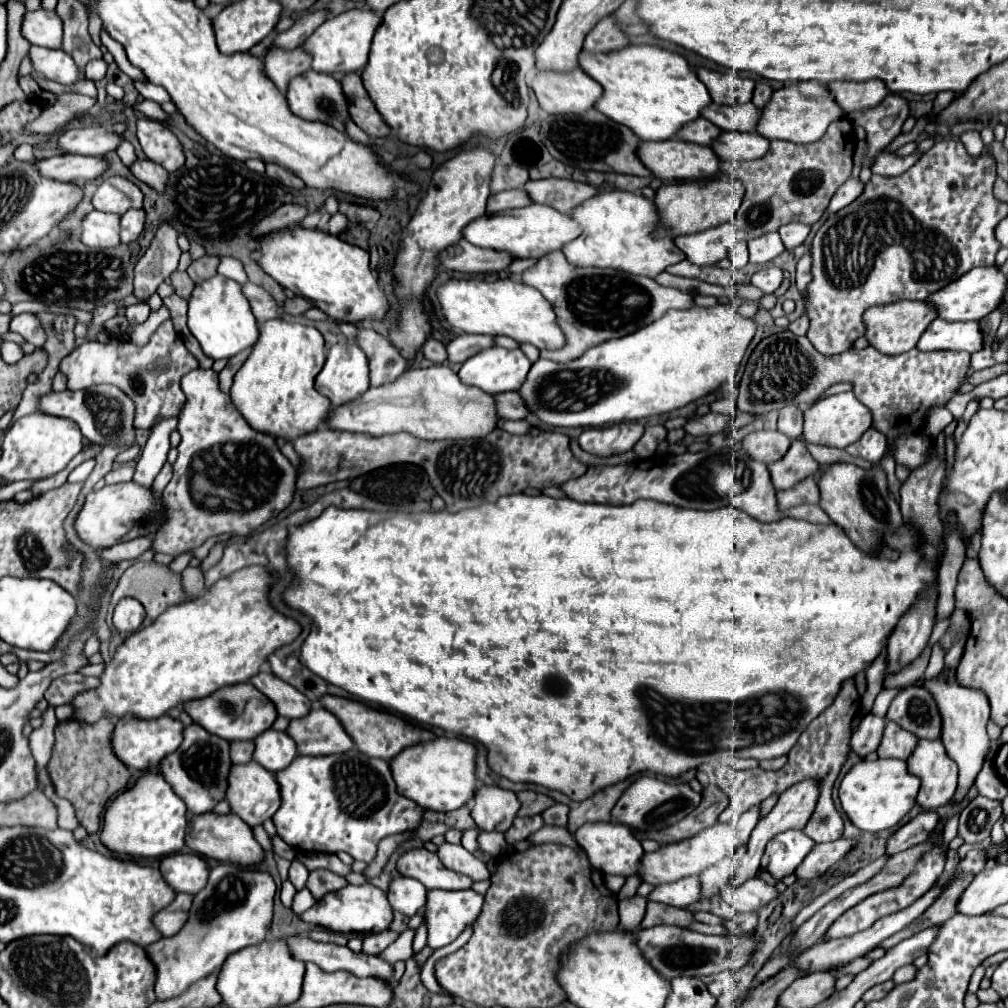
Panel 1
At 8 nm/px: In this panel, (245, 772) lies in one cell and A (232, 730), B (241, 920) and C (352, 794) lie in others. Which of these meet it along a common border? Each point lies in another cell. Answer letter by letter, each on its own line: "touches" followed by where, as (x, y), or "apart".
A: apart
B: apart
C: touches (281, 794)

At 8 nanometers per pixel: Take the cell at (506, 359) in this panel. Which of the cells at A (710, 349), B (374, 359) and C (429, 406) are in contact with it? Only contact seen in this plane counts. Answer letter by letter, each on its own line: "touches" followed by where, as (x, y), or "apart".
A: touches (525, 377)
B: apart
C: touches (472, 385)

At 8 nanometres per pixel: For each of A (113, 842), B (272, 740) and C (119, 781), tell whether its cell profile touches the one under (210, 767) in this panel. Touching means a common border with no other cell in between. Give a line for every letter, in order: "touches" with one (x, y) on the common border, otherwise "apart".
A: touches (174, 791)
B: apart
C: apart

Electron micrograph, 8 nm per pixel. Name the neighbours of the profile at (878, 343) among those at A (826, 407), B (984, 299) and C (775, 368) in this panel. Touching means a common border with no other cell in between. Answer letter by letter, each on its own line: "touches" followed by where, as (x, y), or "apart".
A: apart
B: touches (932, 307)
C: touches (890, 354)

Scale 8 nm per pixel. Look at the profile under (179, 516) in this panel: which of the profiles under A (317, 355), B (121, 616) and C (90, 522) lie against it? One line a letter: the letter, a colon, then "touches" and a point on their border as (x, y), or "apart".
A: touches (247, 421)
B: apart
C: touches (166, 516)

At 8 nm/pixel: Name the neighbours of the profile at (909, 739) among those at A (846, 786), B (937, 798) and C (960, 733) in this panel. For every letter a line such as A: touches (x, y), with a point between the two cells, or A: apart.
A: touches (892, 757)
B: touches (912, 750)
C: apart

